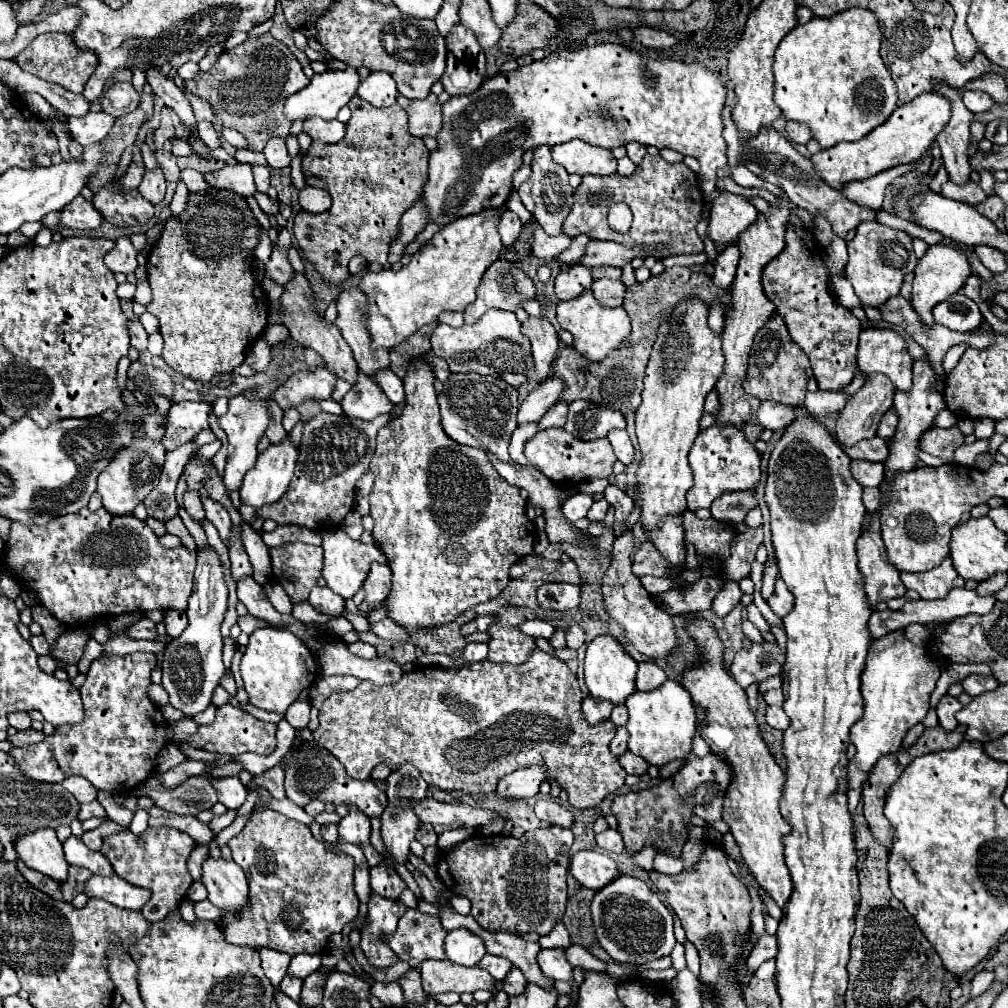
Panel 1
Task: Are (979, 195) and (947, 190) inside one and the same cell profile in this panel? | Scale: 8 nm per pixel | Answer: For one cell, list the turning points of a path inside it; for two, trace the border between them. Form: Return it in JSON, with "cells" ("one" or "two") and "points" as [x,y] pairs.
{"cells":"one","points":[[963,193]]}

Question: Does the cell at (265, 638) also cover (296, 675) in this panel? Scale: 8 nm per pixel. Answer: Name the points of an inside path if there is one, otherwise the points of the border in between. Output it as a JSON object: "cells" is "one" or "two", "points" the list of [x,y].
{"cells":"one","points":[[279,652]]}

